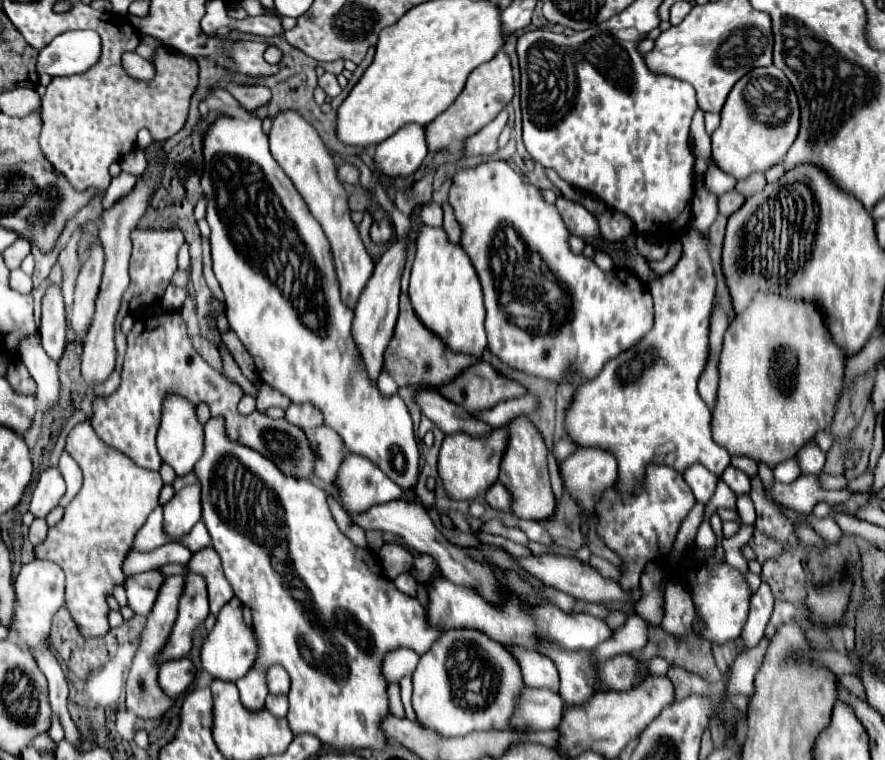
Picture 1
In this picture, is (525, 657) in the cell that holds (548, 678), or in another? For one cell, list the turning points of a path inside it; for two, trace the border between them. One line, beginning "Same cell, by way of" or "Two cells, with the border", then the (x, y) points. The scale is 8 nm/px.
Same cell, by way of (547, 679)

